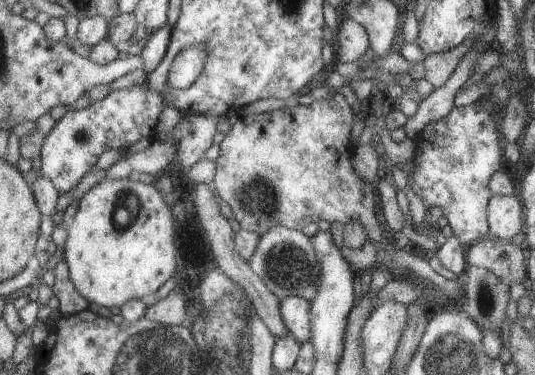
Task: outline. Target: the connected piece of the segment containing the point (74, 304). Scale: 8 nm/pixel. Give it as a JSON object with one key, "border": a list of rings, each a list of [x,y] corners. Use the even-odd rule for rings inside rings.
{"border":[[[65,259],[57,263],[54,271],[55,285],[52,288],[53,294],[60,301],[59,312],[67,316],[84,311],[88,307],[87,299],[75,289]]]}

